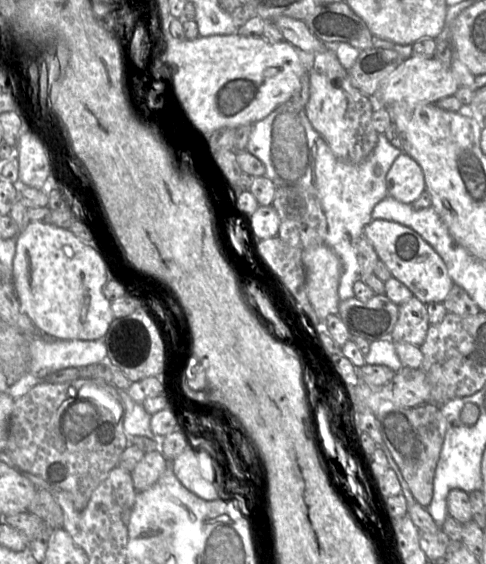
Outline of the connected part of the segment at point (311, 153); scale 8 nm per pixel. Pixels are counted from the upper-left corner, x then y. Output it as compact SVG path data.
M290 100L280 104L268 116L253 124L245 150L263 163L265 167L264 176L271 180L276 188L301 188L319 200L327 222L324 244L337 254L343 266L338 287L339 298L340 300L353 298L353 285L360 278L360 267L357 261L358 240L363 236L364 227L372 220L371 214L374 206L388 196L386 175L394 160L403 151L392 146L384 134L379 134L375 149L361 163L351 164L339 160L334 156L324 139L312 127L304 109L295 107Z

